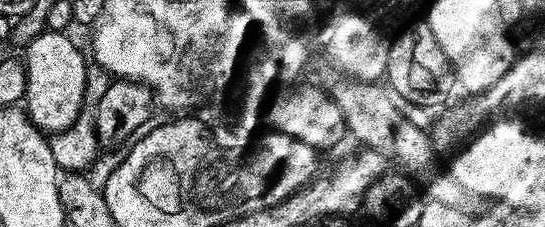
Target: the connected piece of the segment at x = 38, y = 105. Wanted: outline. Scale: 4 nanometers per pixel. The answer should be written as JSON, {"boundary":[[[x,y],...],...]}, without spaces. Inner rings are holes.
{"boundary":[[[44,30],[24,48],[25,112],[32,123],[46,134],[59,133],[72,126],[88,96],[86,60],[82,57],[81,50],[68,37],[66,32]]]}

